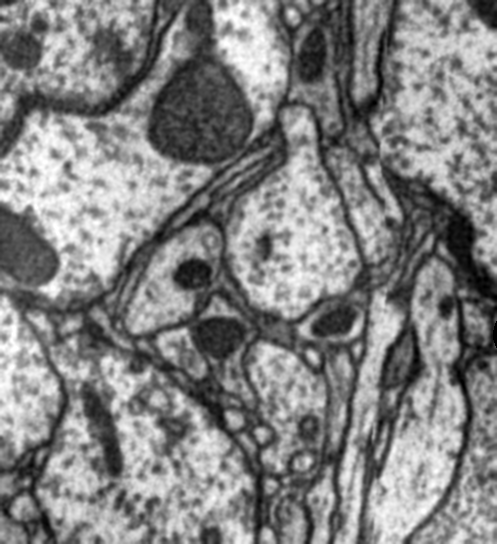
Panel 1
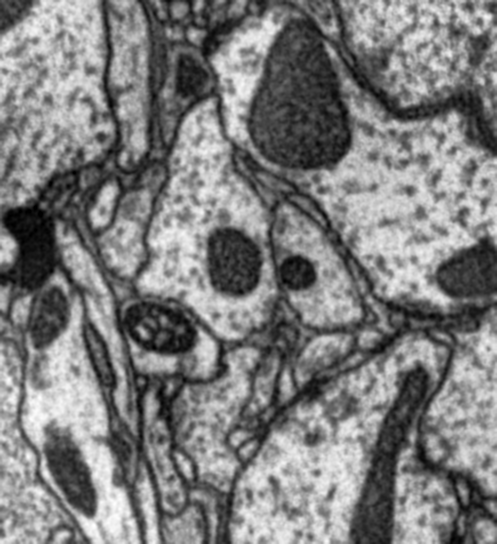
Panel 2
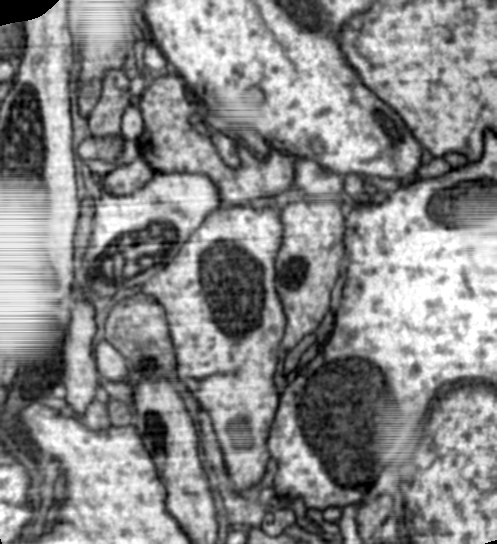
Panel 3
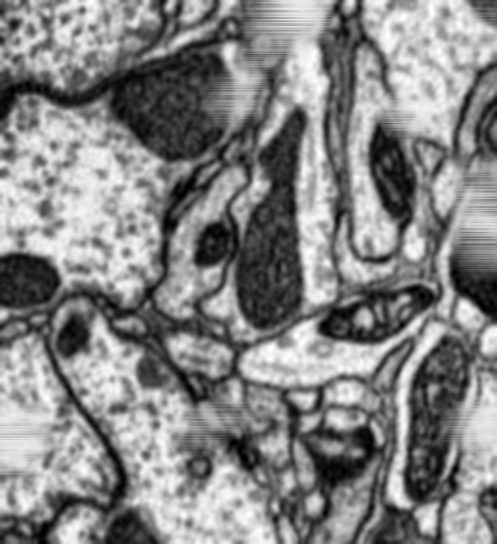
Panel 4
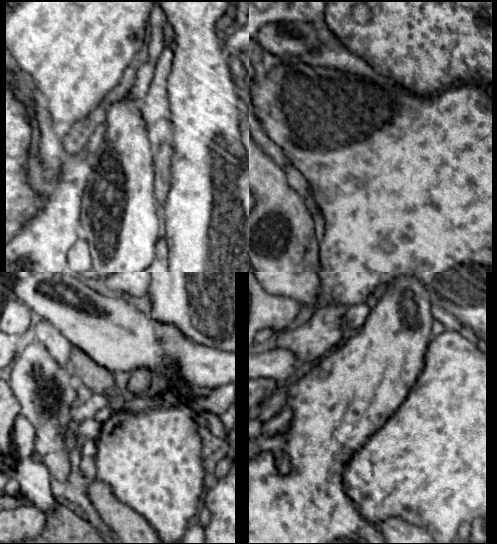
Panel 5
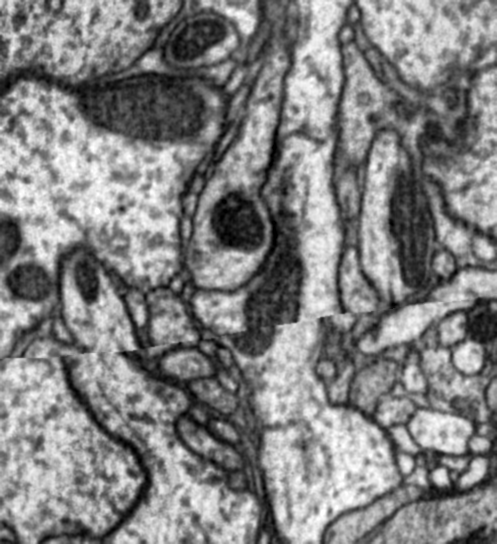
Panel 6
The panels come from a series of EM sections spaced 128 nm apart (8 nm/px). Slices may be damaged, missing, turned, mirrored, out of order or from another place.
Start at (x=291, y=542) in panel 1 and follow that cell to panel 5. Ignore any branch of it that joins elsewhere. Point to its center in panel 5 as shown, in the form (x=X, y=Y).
(x=129, y=526)

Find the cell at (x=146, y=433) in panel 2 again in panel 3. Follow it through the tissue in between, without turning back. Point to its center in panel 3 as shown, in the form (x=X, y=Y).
(x=105, y=121)

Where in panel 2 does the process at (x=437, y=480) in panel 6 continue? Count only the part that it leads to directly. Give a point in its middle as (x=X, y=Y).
(x=59, y=540)

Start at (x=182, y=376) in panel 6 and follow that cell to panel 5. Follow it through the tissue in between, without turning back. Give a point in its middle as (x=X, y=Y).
(x=119, y=337)

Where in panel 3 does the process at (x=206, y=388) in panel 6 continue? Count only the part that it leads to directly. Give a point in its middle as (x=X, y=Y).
(x=228, y=153)

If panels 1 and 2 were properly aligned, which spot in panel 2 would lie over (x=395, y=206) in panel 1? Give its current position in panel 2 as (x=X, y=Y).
(x=101, y=197)

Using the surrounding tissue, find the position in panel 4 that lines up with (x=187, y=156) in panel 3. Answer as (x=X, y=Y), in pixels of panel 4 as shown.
(x=274, y=400)

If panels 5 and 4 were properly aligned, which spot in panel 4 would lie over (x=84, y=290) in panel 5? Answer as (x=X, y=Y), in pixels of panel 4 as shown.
(x=398, y=291)

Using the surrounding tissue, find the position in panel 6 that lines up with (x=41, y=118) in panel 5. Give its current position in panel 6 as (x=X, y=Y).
(x=472, y=115)

